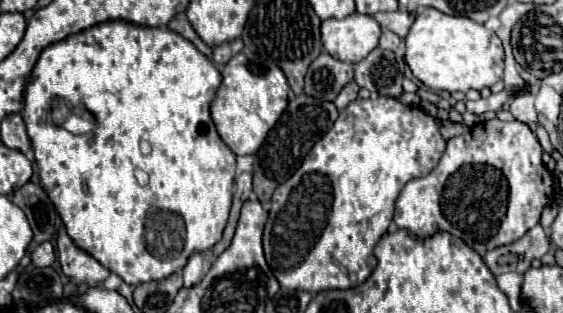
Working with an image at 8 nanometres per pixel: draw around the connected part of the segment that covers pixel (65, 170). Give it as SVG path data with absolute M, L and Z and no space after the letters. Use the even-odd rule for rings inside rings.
M121 20L97 24L97 26L87 28L79 34L73 34L73 36L69 36L57 44L47 46L41 52L41 56L33 68L31 82L27 84L27 90L25 90L25 108L21 114L23 114L23 122L27 126L27 134L31 138L31 146L33 146L35 156L34 162L38 168L40 182L45 192L49 194L55 210L59 212L71 240L81 250L91 254L97 262L101 262L105 268L115 272L117 276L121 276L131 286L169 278L171 274L175 274L177 270L181 270L187 264L191 254L205 252L205 250L213 248L223 236L223 228L227 224L231 198L233 198L235 154L219 138L215 124L211 120L211 114L209 114L209 104L211 104L219 84L221 84L221 74L215 68L215 64L207 56L203 56L189 40L179 36L177 32L171 32L169 28L141 28L141 26L135 26L129 22L121 22ZM55 98L62 98L72 111L87 108L95 118L95 128L87 134L77 136L77 134L71 134L69 130L65 130L63 126L49 124L47 114L51 112Z

